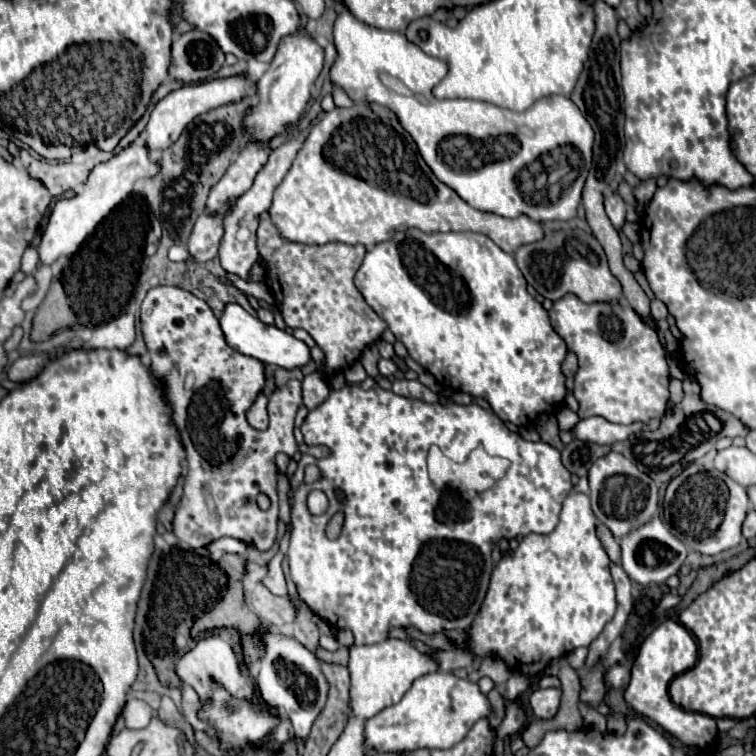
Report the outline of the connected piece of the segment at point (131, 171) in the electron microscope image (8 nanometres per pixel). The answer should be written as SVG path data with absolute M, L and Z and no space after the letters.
M142 142L130 144L128 148L124 148L122 152L118 152L116 156L112 156L108 162L98 164L88 180L86 186L80 194L76 194L74 198L60 198L50 214L48 226L42 234L42 242L38 246L40 252L40 264L54 264L60 256L73 256L88 238L88 234L98 226L98 222L116 206L120 204L126 196L132 194L132 186L136 180L140 178L148 178L154 176L160 170L160 166L150 158L146 146Z

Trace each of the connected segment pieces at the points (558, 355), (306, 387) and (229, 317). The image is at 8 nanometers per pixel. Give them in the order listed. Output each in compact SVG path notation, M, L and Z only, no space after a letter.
M408 228L404 232L396 232L390 240L376 244L372 250L366 252L362 266L356 270L354 274L354 284L360 290L360 294L364 296L364 300L368 302L368 306L388 324L388 328L394 332L394 336L408 348L408 354L422 366L426 368L440 386L458 386L462 392L468 392L476 398L484 398L488 400L488 404L492 406L492 410L496 412L496 416L504 422L512 422L516 426L532 426L536 422L536 418L544 412L556 412L564 406L564 396L566 396L566 388L564 388L564 374L560 370L560 364L566 356L566 344L564 340L552 330L550 326L550 318L548 312L544 310L544 306L528 294L526 290L526 280L520 272L520 268L516 266L516 260L512 254L504 252L502 248L498 248L488 236L478 234L478 232L432 232L426 234L418 228Z
M318 370L312 372L312 374L308 374L302 380L302 394L304 394L304 406L308 410L318 408L328 398L328 394L330 394L328 382L324 380L324 376Z
M234 302L226 304L224 312L218 320L220 320L220 328L224 330L228 346L238 350L240 354L254 356L260 362L276 364L276 366L282 366L282 368L298 368L298 366L308 364L308 360L310 360L310 350L302 340L294 338L292 334L288 334L288 332L284 332L276 326L262 324L256 316L248 314L240 304L234 304Z

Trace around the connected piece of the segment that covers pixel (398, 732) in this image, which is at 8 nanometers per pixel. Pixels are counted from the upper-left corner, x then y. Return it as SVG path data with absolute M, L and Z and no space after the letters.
M428 672L426 676L420 676L414 680L414 684L408 688L408 692L402 696L398 704L386 706L376 716L368 718L364 724L364 746L374 748L378 752L412 752L418 748L452 748L456 742L460 742L466 732L472 728L472 724L484 716L490 714L488 698L480 692L478 684L456 678L450 672Z

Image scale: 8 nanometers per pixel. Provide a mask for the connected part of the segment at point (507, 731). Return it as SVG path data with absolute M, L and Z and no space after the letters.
M506 702L506 718L498 726L496 736L498 738L508 738L508 736L518 734L524 728L524 720L526 720L526 716L524 716L522 706L518 706L514 702Z

